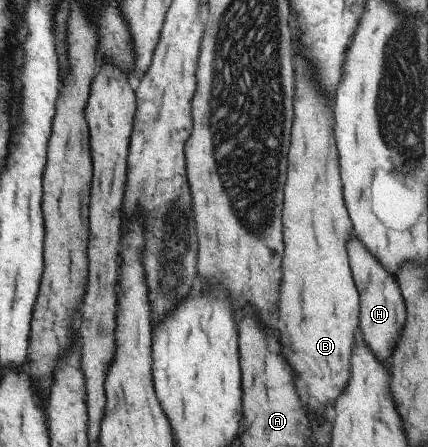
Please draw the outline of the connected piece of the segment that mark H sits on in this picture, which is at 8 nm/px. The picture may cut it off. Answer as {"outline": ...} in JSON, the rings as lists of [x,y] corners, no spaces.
{"outline":[[[351,237],[347,241],[347,257],[353,273],[353,281],[359,293],[359,327],[363,333],[363,339],[373,349],[375,357],[383,361],[389,355],[389,345],[395,341],[399,333],[399,325],[403,325],[403,301],[399,301],[399,289],[391,273],[387,273],[381,263],[363,247],[363,243],[357,237]]]}

